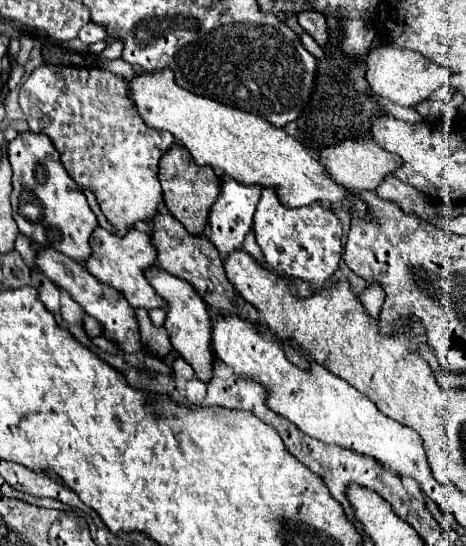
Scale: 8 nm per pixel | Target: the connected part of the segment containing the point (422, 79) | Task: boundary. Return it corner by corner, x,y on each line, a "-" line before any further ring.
379,45
367,55
367,83
371,85
371,91
403,107
415,107
417,103
429,99
429,95
433,95
441,85
447,83
449,75
449,69
435,65
417,51

